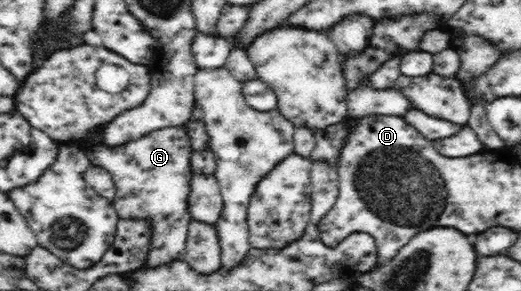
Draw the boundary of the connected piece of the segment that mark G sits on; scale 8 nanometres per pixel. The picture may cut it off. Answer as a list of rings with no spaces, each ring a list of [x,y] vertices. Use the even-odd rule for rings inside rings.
[[[167,127],[146,133],[143,138],[125,142],[117,147],[93,144],[88,158],[95,166],[112,174],[115,196],[112,206],[123,220],[149,218],[153,234],[151,248],[144,268],[157,268],[177,261],[185,252],[188,226],[192,221],[187,198],[190,192],[192,152],[191,137],[185,127]]]

